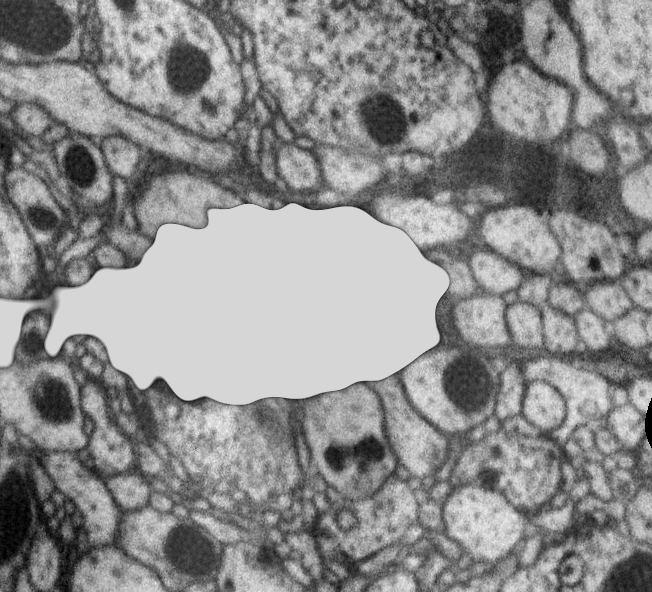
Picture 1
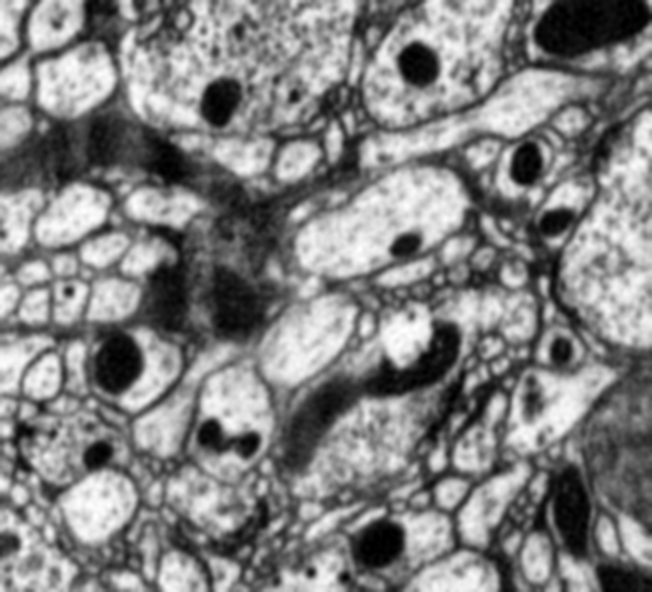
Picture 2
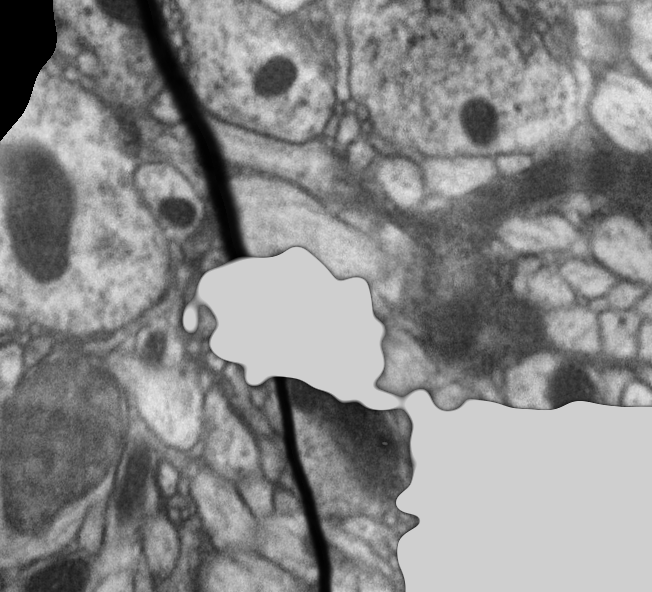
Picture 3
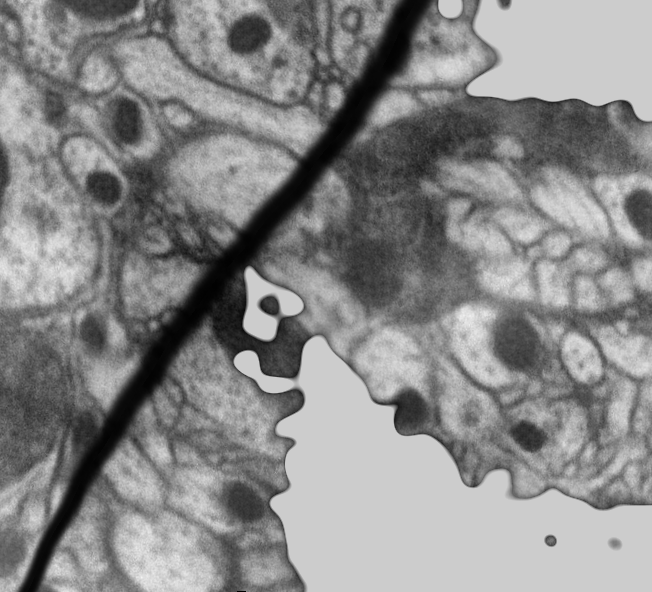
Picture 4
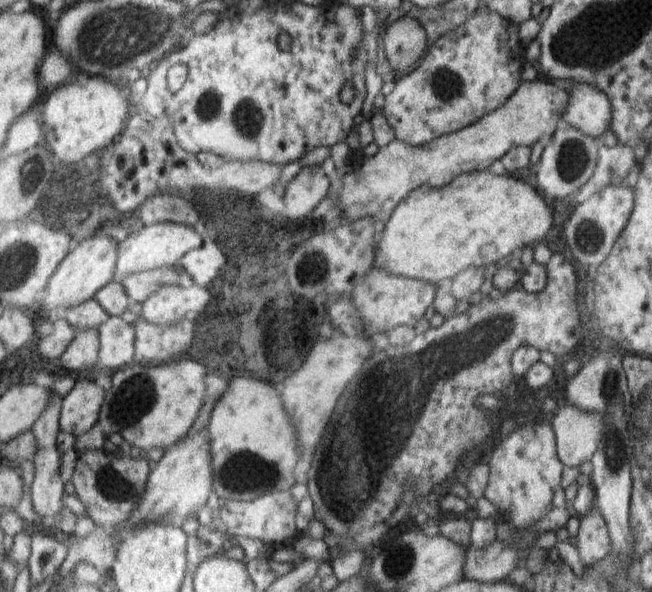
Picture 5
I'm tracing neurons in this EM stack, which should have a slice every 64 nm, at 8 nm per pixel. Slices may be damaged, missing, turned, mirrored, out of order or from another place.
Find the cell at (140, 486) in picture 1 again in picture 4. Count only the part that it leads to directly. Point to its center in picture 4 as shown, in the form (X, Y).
(155, 446)

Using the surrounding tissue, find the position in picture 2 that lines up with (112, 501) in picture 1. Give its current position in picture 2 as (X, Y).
(469, 499)

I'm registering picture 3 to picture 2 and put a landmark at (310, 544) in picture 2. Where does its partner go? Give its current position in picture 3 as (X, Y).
(359, 559)

